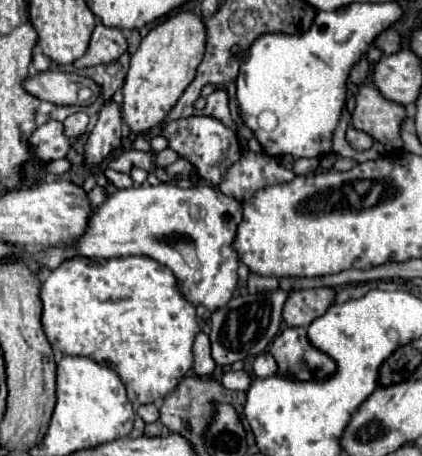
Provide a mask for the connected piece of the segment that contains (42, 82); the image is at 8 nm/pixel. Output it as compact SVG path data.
M57 69L41 71L27 77L23 81L23 87L33 97L55 105L77 105L77 93L83 87L91 87L93 91L97 91L97 85L91 79L79 77L75 73L63 73Z

